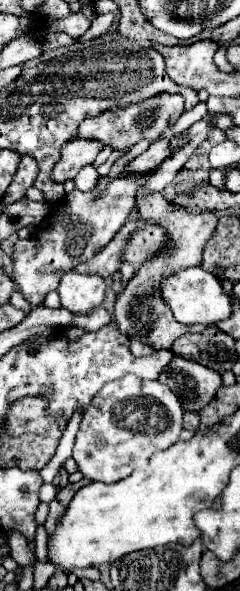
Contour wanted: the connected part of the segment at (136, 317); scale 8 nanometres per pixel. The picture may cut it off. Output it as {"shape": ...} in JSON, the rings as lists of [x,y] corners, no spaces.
{"shape":[[[138,186],[136,192],[136,206],[140,210],[140,216],[144,220],[152,220],[154,224],[162,226],[168,230],[168,238],[170,238],[170,248],[166,252],[160,252],[160,256],[152,258],[150,262],[142,264],[140,270],[134,274],[134,278],[126,284],[126,288],[118,294],[116,300],[116,310],[114,310],[114,320],[118,324],[118,328],[126,334],[126,336],[138,336],[142,338],[146,344],[150,344],[154,350],[160,348],[170,348],[172,342],[182,336],[184,332],[202,332],[204,326],[196,324],[196,326],[186,326],[180,324],[170,308],[164,304],[164,300],[160,298],[160,280],[166,276],[176,274],[180,268],[190,268],[190,266],[198,266],[202,260],[202,250],[204,244],[210,240],[218,218],[212,212],[204,212],[204,214],[190,214],[184,208],[174,208],[170,202],[164,200],[164,196],[160,192],[150,192],[146,190],[146,186]]]}

